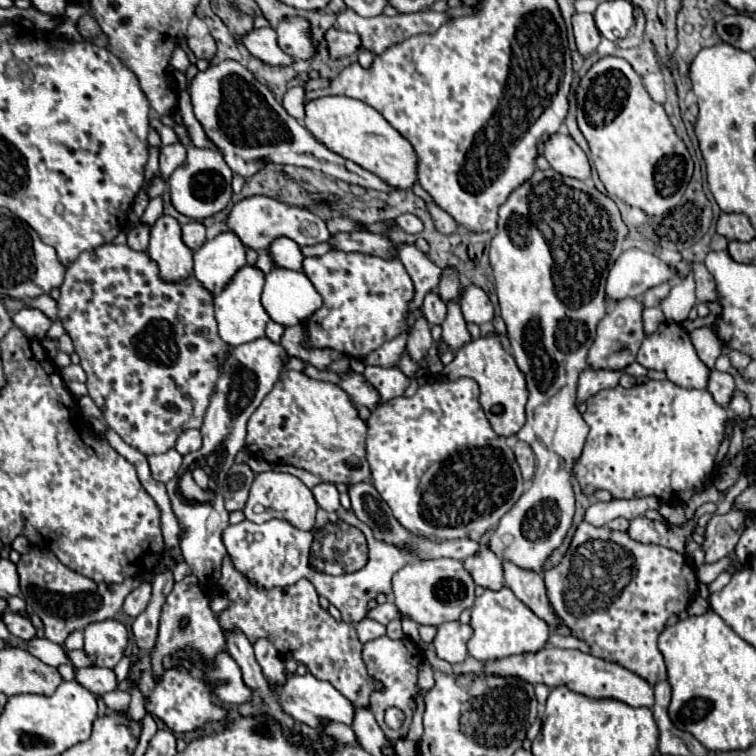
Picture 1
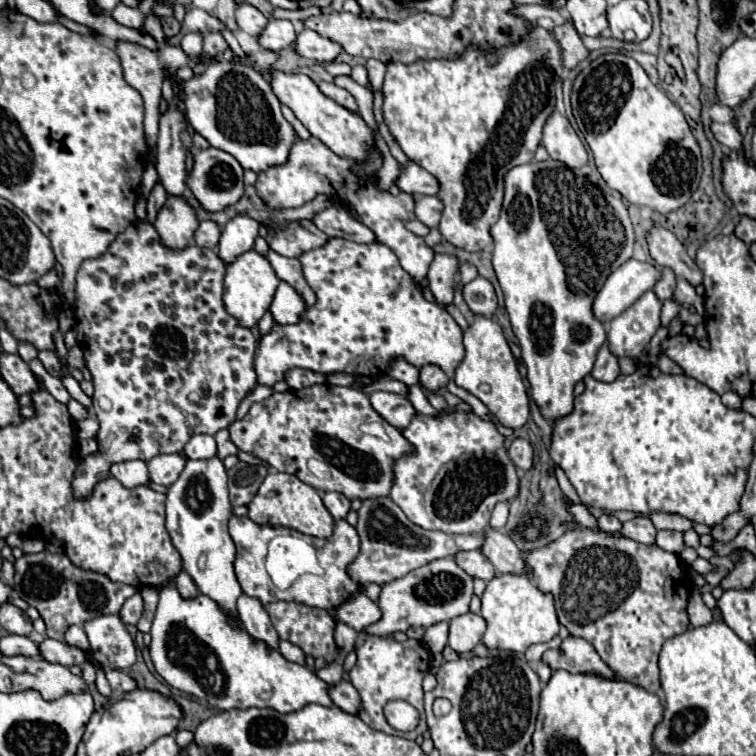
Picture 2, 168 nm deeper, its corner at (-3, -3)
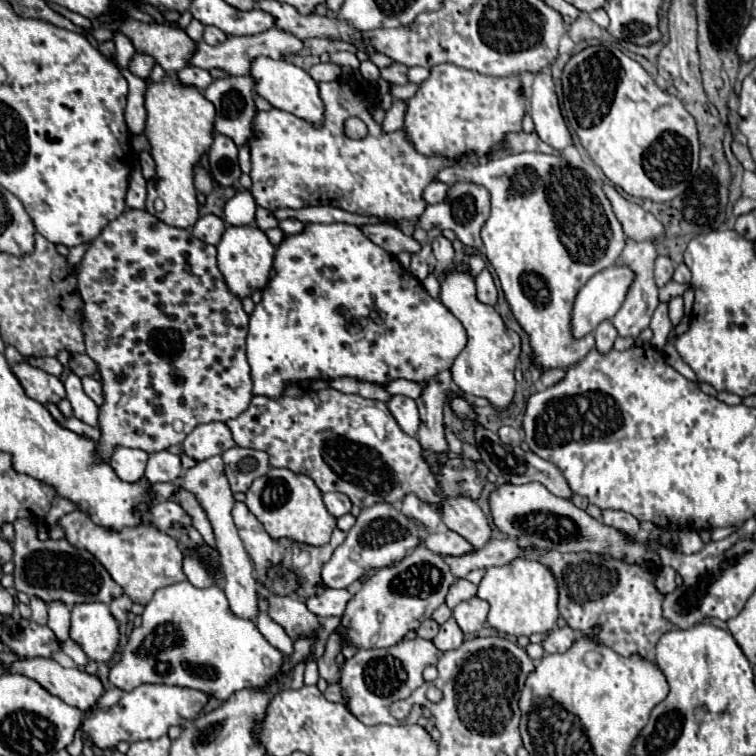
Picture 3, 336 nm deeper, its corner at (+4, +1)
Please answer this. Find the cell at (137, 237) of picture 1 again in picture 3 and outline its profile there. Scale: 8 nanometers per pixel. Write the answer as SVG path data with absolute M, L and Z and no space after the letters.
M141 152L139 162L141 162L141 168L143 168L143 178L145 178L145 180L153 180L155 166L153 166L153 158L151 158L151 154L149 154L149 152Z

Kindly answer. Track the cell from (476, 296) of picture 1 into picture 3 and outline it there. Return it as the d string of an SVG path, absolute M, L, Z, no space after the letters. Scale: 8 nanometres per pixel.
M483 270L477 278L475 278L475 286L477 286L477 300L489 306L495 306L497 302L497 288L493 284L493 278L487 270Z

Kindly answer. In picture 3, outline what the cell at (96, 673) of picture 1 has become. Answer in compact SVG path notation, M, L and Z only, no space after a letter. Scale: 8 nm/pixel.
M185 580L159 588L155 592L153 600L145 606L141 626L131 632L131 638L121 652L121 660L109 670L109 682L121 690L133 690L145 682L193 688L217 698L219 702L225 702L231 698L233 692L245 688L265 690L265 686L273 682L275 674L291 678L289 674L285 674L283 664L285 656L261 636L255 622L237 618L229 612L227 598L219 586L195 588L191 582Z

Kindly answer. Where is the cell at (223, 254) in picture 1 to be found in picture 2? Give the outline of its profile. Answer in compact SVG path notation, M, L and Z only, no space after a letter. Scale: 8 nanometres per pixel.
M236 214L222 230L220 244L218 244L218 254L220 258L228 264L240 250L252 250L254 240L258 236L260 222L250 218L248 214Z

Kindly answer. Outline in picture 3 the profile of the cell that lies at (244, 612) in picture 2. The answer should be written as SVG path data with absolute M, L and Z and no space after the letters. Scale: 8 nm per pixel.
M211 456L207 460L201 460L195 468L185 470L185 474L179 478L179 484L183 488L187 488L189 492L195 492L195 496L199 498L203 510L209 516L209 522L213 526L215 538L217 538L217 550L221 556L221 566L223 566L223 574L225 574L225 584L223 584L223 592L227 596L229 608L233 610L233 614L237 614L237 618L247 618L253 620L259 614L259 596L257 596L257 584L253 578L253 566L251 560L247 556L247 550L237 534L237 528L233 524L231 518L231 508L235 504L233 494L229 490L227 478L223 476L223 460L221 456Z

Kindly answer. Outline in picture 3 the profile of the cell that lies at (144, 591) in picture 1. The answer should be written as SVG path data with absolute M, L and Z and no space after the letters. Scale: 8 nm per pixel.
M123 594L123 596L119 596L119 598L115 598L113 602L111 602L111 614L115 616L115 620L117 622L127 622L127 618L129 618L129 610L131 610L131 598L127 596L127 594Z

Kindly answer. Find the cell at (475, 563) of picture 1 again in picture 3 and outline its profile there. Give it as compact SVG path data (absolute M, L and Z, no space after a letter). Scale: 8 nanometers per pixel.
M441 528L437 532L427 534L425 546L429 550L441 554L441 556L449 556L449 554L453 554L453 556L457 556L457 554L469 554L469 550L473 550L473 546L465 538L461 538L459 534L451 532L447 528Z

